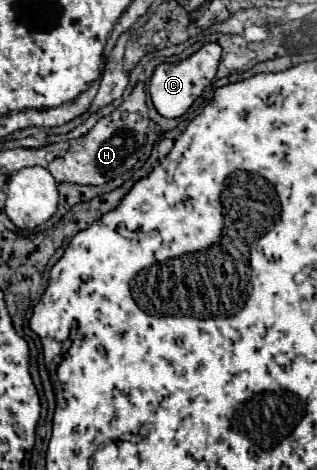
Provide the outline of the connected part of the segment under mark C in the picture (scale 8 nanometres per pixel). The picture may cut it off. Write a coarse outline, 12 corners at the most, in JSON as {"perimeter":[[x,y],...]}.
{"perimeter":[[221,47],[161,63],[149,83],[157,113],[181,117],[213,81]]}

